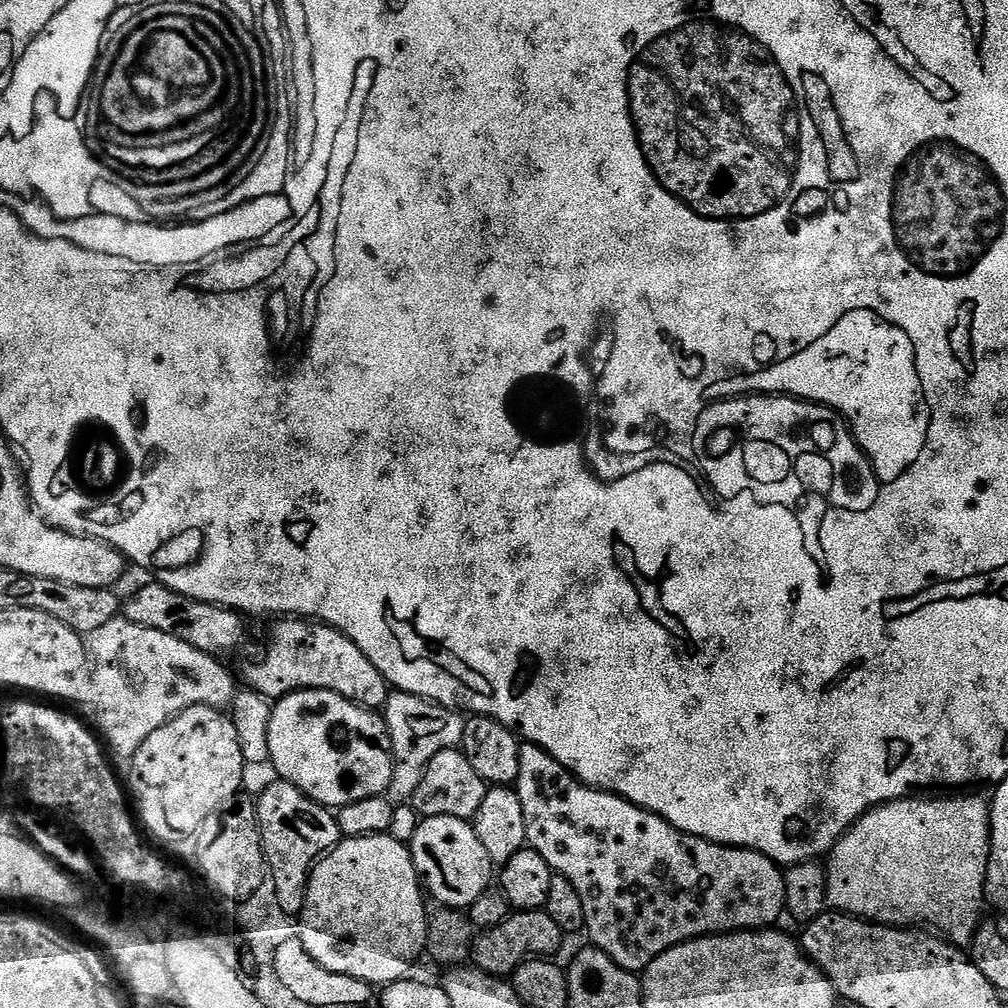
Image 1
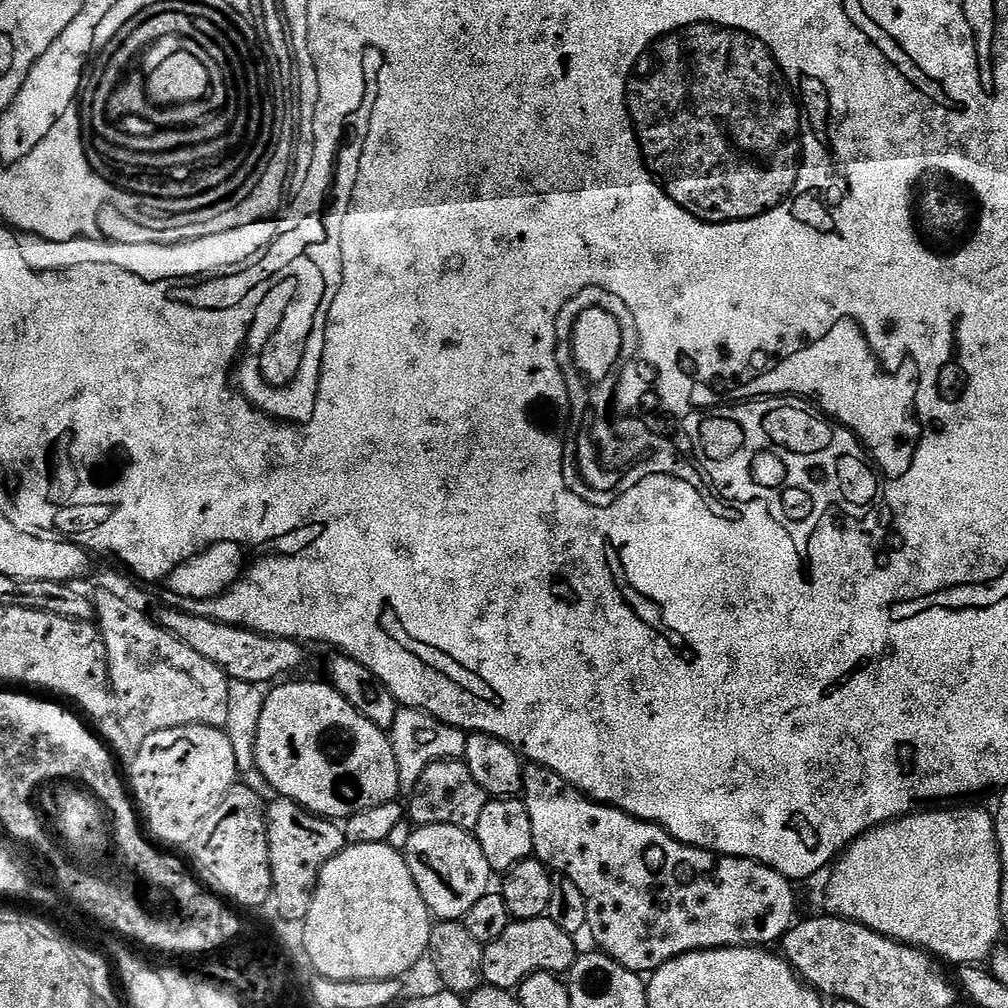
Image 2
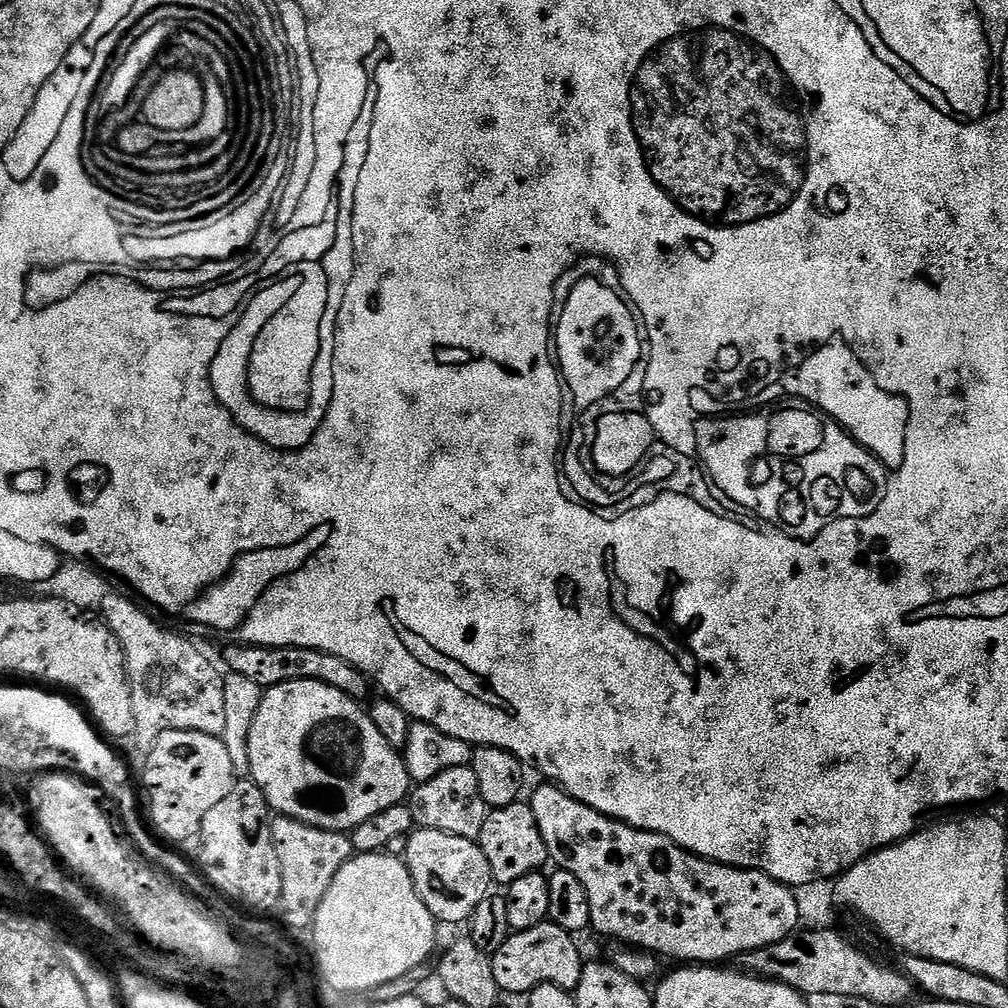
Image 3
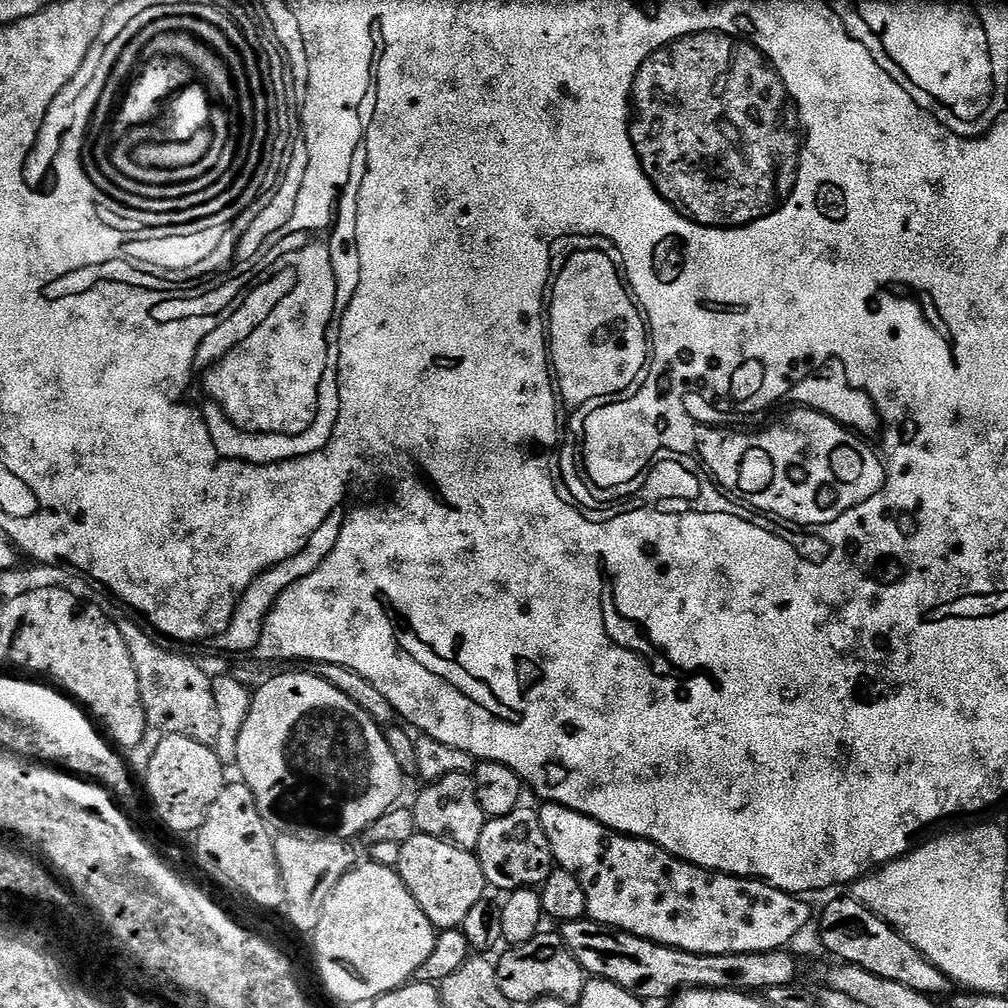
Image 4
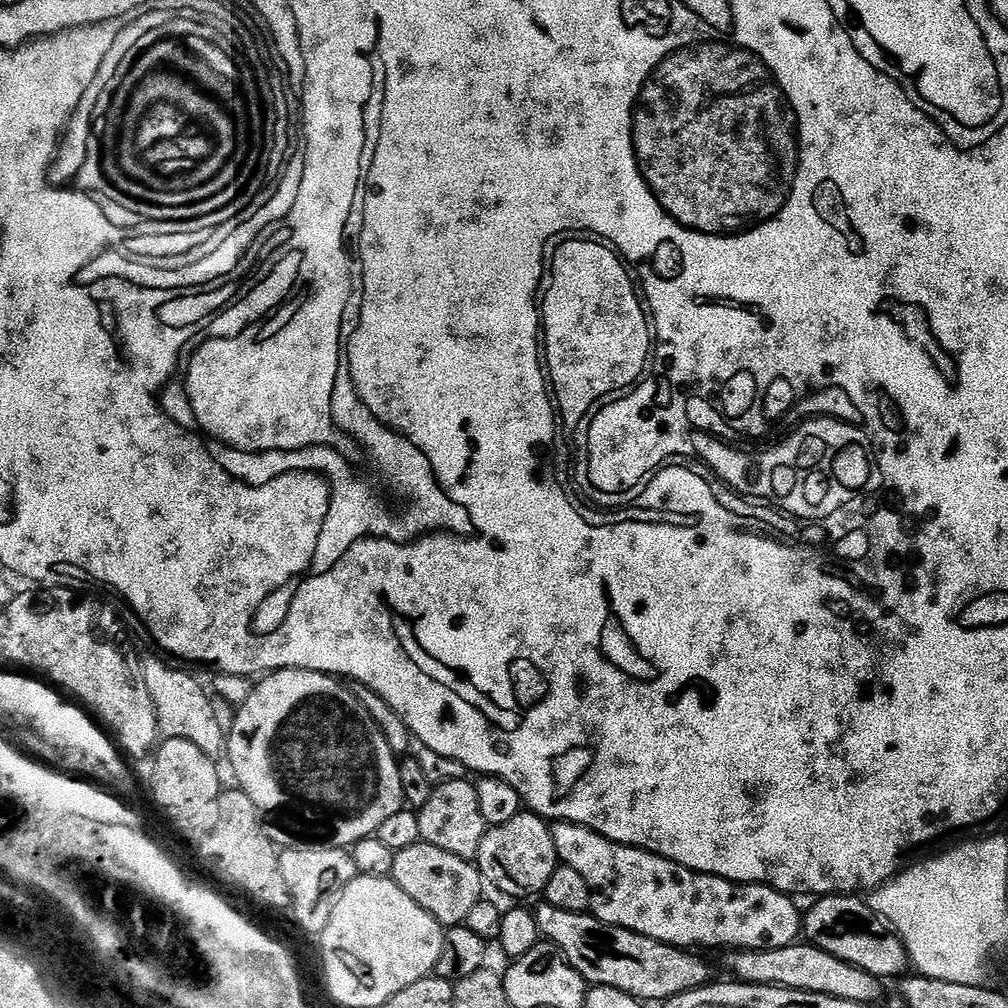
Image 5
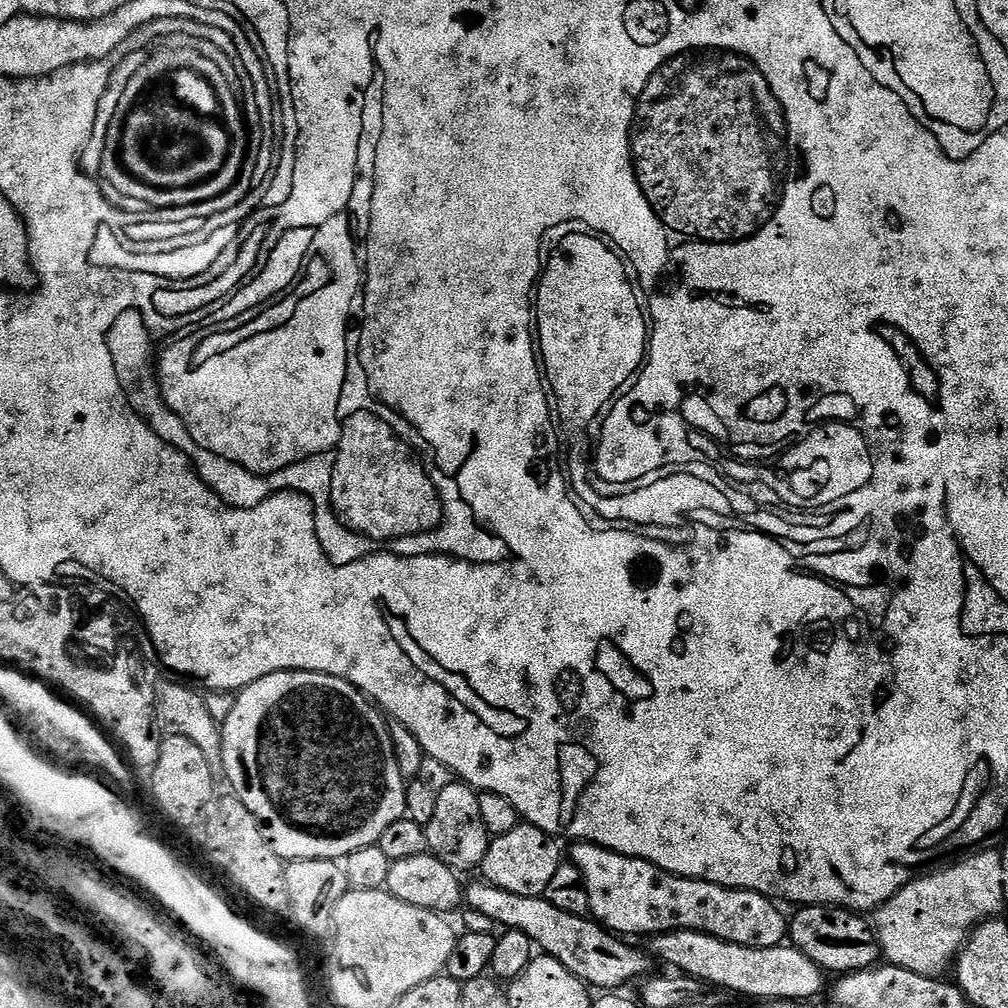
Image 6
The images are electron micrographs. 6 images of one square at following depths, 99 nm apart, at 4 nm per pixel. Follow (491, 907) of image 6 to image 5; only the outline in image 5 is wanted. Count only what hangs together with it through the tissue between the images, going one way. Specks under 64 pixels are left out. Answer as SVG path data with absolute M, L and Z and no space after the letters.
M543 902L537 904L534 911L541 937L553 944L589 985L610 986L641 1002L663 1002L674 994L706 986L714 979L711 966L695 951L663 944L634 930L610 926L588 912L558 910L558 906Z

